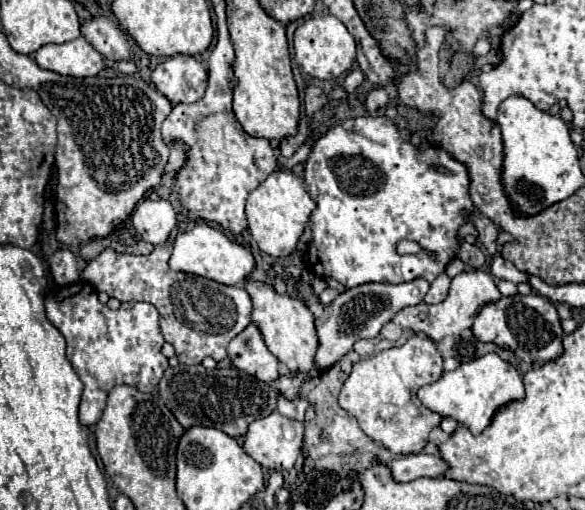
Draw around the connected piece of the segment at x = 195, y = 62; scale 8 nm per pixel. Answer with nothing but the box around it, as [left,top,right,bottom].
[151,55,207,103]

